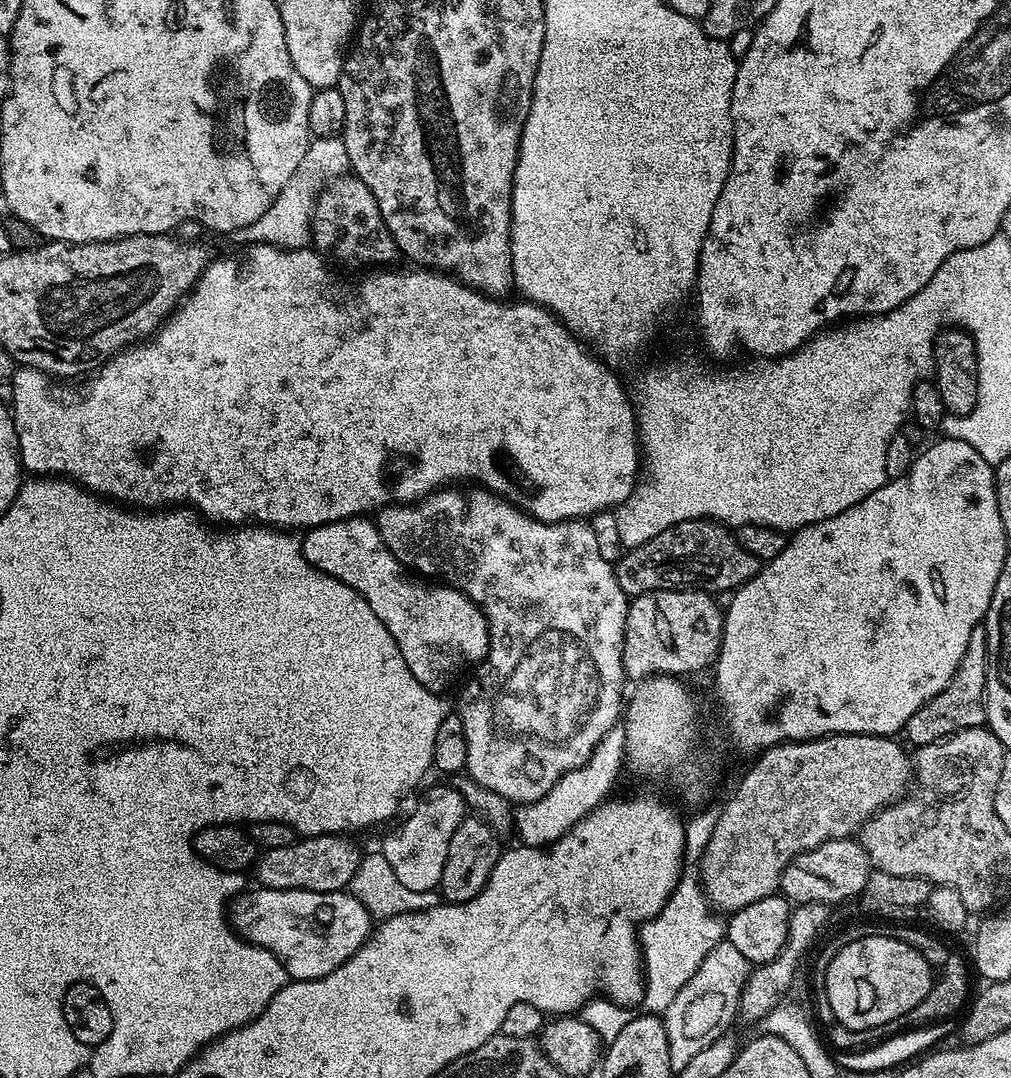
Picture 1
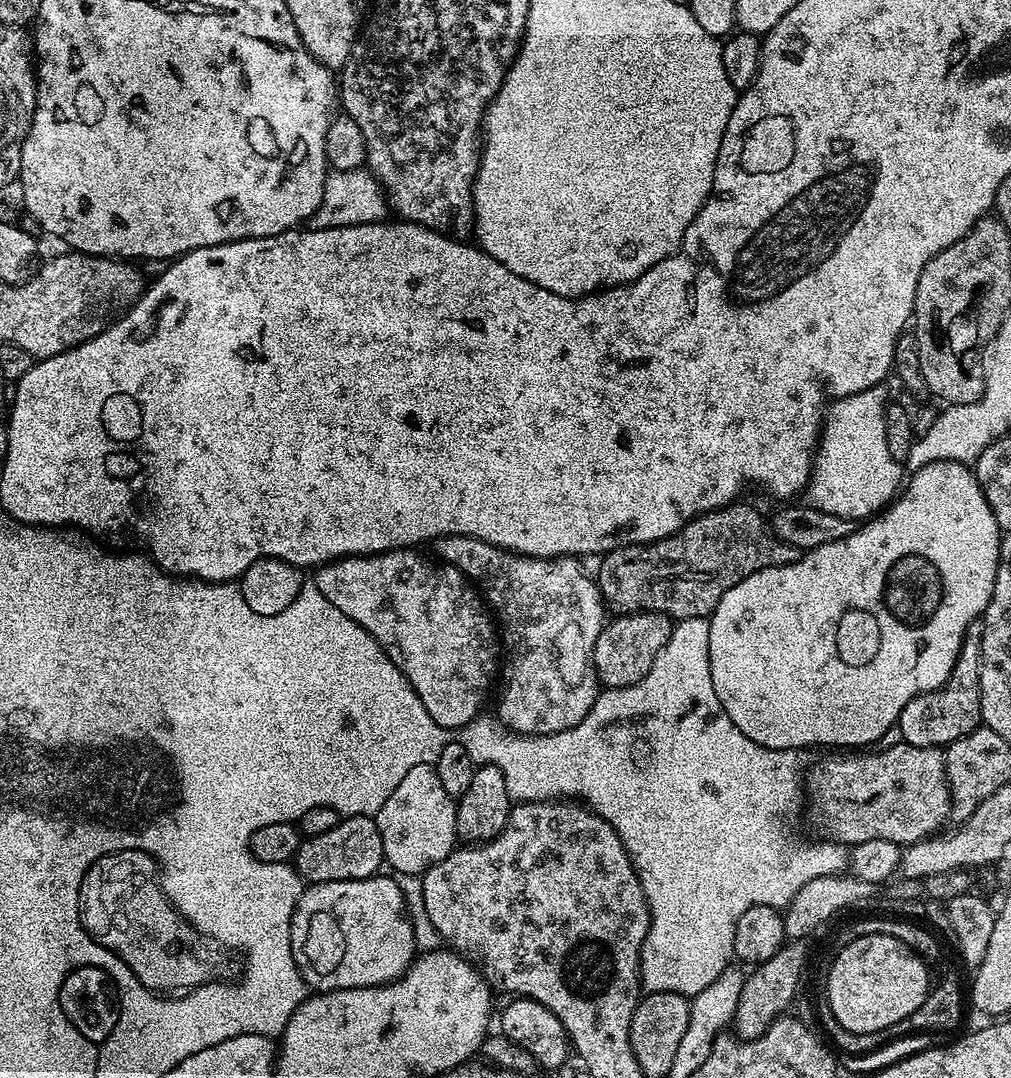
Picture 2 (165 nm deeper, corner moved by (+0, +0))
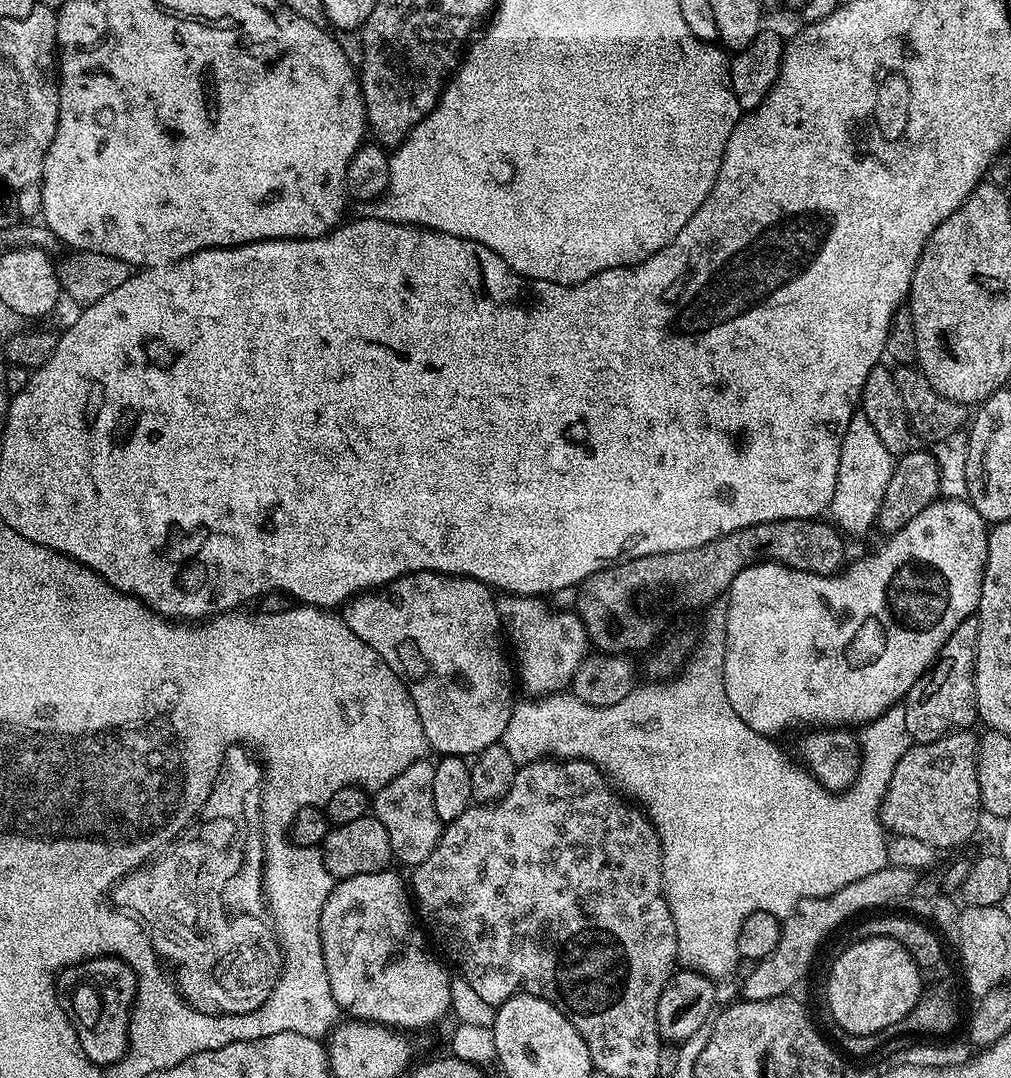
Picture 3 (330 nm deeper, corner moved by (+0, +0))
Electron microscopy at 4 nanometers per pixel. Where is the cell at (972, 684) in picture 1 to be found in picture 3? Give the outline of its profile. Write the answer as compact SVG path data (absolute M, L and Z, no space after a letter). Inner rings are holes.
M966 618L942 646L934 663L914 682L914 686L902 703L906 710L906 730L910 730L913 741L918 744L934 742L951 732L971 729L977 723L976 691L976 647L978 646L979 619Z

